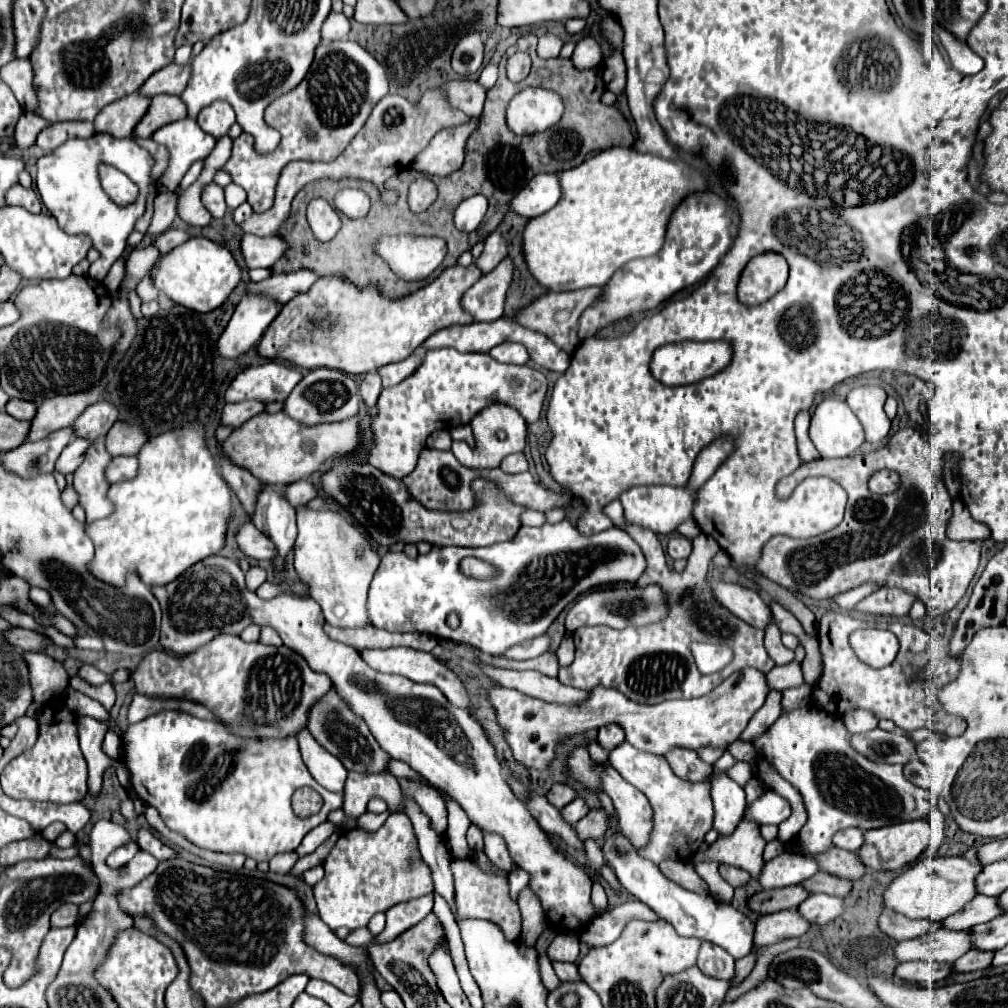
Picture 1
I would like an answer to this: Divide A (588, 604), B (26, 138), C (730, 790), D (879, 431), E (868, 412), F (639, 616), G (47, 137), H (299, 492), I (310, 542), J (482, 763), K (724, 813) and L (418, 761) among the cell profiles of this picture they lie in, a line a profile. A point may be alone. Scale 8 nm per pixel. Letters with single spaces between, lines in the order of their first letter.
A F
B
C K
D E
G
H
I
J L

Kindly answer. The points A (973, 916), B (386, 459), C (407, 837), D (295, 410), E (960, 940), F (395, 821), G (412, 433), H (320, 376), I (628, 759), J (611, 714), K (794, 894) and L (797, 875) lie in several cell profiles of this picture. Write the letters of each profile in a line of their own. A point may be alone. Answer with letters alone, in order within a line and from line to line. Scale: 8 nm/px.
A
B G
C F
D H
E
I
J
K
L

